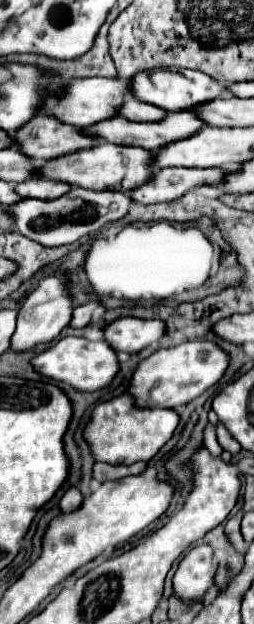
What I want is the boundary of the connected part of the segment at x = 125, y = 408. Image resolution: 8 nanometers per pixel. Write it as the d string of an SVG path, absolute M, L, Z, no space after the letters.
M121 394L111 400L99 402L91 418L85 424L83 438L89 444L89 450L95 462L107 464L135 464L151 460L157 450L173 436L179 426L179 414L167 408L135 408L131 396Z

